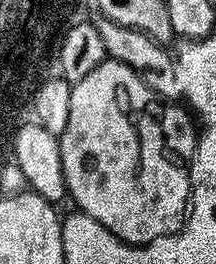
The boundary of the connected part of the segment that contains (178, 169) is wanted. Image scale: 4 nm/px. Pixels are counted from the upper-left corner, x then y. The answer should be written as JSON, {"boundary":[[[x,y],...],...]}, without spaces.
{"boundary":[[[104,59],[85,79],[74,82],[71,85],[71,98],[69,99],[69,117],[62,134],[58,136],[59,150],[61,151],[61,167],[65,175],[67,192],[70,200],[75,200],[80,210],[91,216],[92,222],[96,226],[104,225],[106,232],[120,242],[128,241],[131,247],[147,247],[160,239],[170,239],[182,230],[183,223],[187,219],[189,212],[189,202],[191,199],[191,160],[195,157],[195,147],[197,144],[197,125],[192,114],[186,108],[179,109],[175,117],[163,117],[163,109],[160,98],[140,79],[139,74],[125,63]]]}

